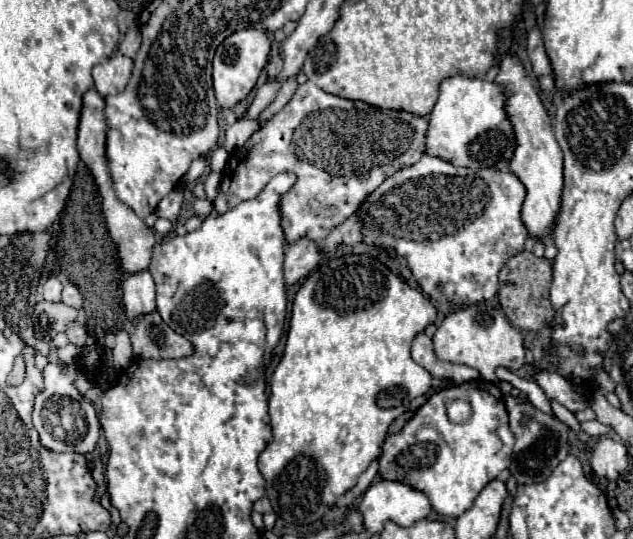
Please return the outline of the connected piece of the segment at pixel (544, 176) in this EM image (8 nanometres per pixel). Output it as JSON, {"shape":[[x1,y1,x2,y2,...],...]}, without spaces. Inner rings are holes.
{"shape":[[506,53,502,57,500,73,496,77,496,85,500,85,508,95,508,99,506,99,506,115,508,115,508,121,512,123,514,135,516,135,516,151,514,151,514,155,510,159,510,171,514,171,518,175,518,179,522,181,522,185,526,187,526,199,524,199,524,205,522,205,522,221,524,221,530,237,542,239,542,237,546,237,550,233,550,227,554,225,558,209,560,209,560,199,562,199,562,149,554,139,550,117,548,117,540,97,538,97,538,91,534,89,532,79,528,77,522,61,514,53]]}

